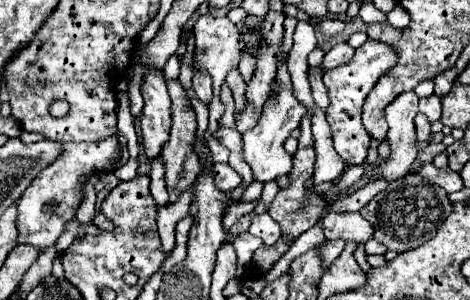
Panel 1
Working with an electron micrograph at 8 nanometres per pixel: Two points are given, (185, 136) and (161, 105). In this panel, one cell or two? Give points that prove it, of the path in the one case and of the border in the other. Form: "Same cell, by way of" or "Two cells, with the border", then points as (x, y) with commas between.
Two cells, with the border (161, 157), (162, 149), (166, 147), (166, 143), (169, 141), (172, 126), (172, 100), (169, 96), (169, 91), (166, 82)

